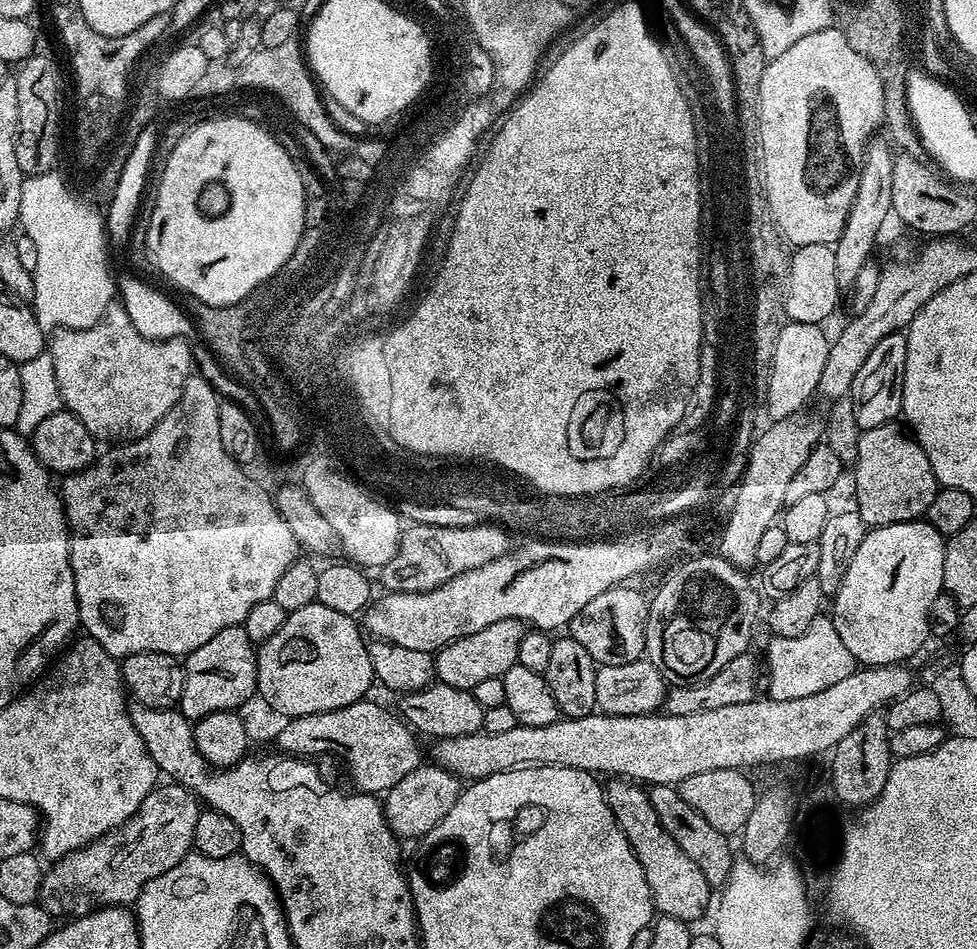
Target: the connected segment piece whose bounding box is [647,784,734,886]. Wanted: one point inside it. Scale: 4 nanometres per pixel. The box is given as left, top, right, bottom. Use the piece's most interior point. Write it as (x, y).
(709, 850)

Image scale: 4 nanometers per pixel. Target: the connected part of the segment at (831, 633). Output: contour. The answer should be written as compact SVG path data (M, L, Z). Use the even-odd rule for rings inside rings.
M828 614L814 618L809 628L803 634L798 634L798 638L772 636L769 641L768 668L766 664L767 695L774 700L806 698L810 694L818 694L818 690L826 690L826 686L842 682L842 678L855 672L858 667L854 654L846 650L838 630L834 630L832 617Z

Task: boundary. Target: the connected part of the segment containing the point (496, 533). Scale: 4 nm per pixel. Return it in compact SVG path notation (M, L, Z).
M409 523L400 533L400 545L394 554L394 558L390 558L390 562L386 562L386 566L379 569L378 576L396 576L396 560L404 558L406 560L406 570L424 572L424 592L429 592L446 582L450 582L450 578L454 578L458 574L466 574L468 570L478 570L478 566L486 566L488 562L494 562L498 558L502 558L510 550L508 539L510 539L509 533L494 524L447 528L446 526L434 526L433 524Z

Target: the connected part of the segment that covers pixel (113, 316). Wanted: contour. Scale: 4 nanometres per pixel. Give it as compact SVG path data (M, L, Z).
M114 302L94 326L53 331L46 352L52 358L61 405L74 413L78 422L82 422L97 441L135 442L154 430L178 398L182 398L182 390L194 372L194 349L190 345L187 339L151 340L143 337L130 322L123 305Z

